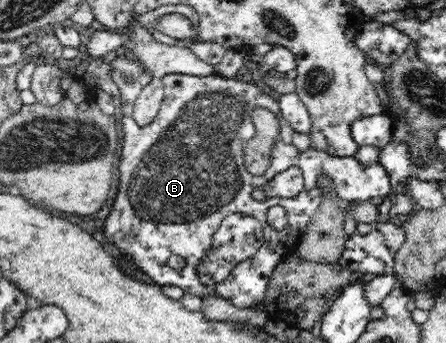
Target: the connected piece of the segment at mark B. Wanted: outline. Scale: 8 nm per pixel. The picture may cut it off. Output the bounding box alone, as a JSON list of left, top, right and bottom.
[87,26,396,308]

